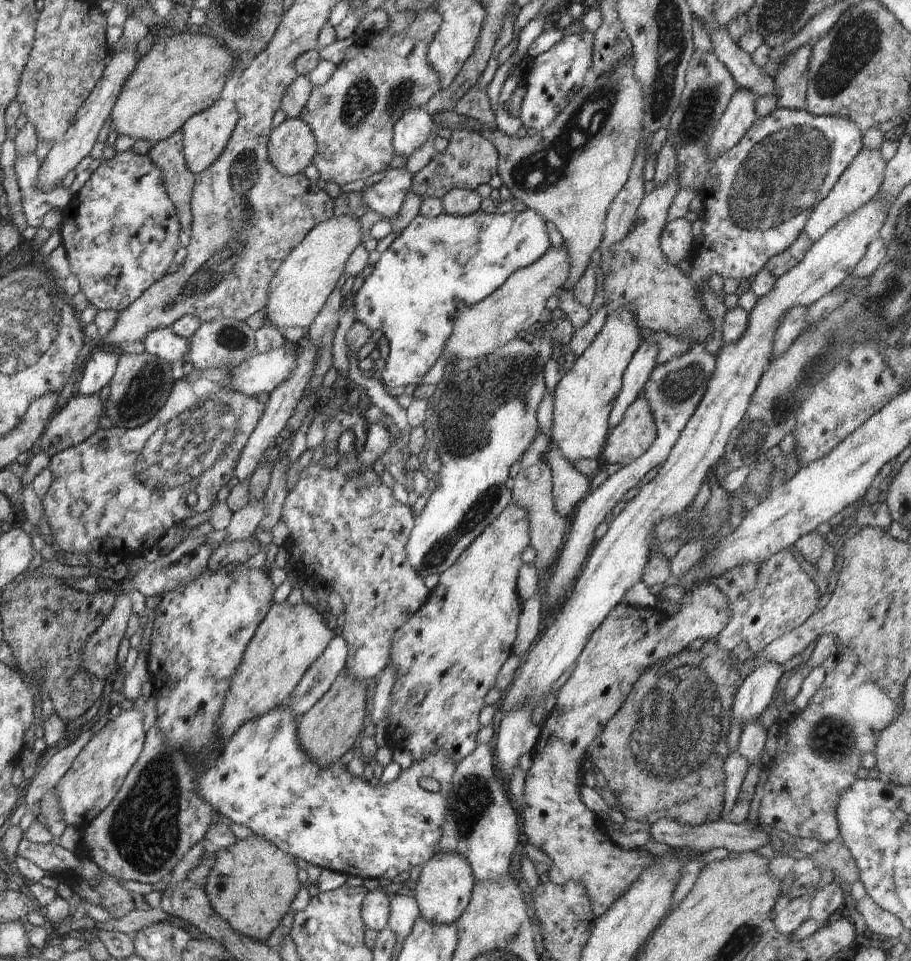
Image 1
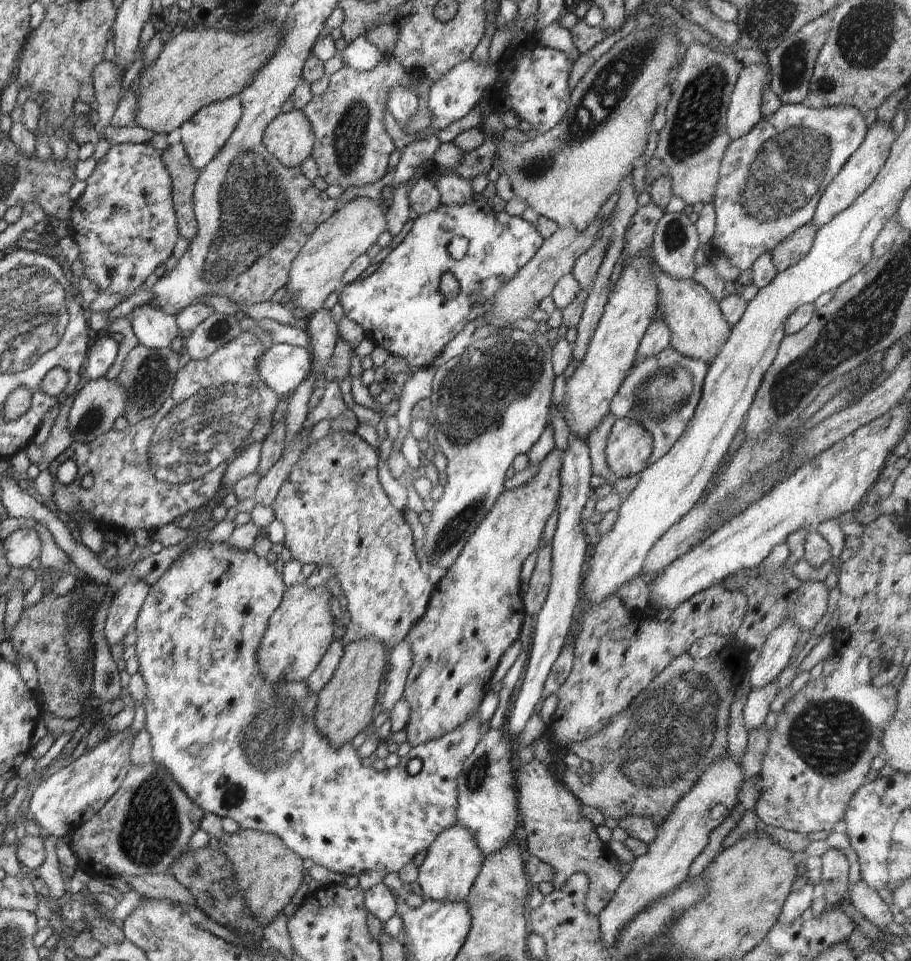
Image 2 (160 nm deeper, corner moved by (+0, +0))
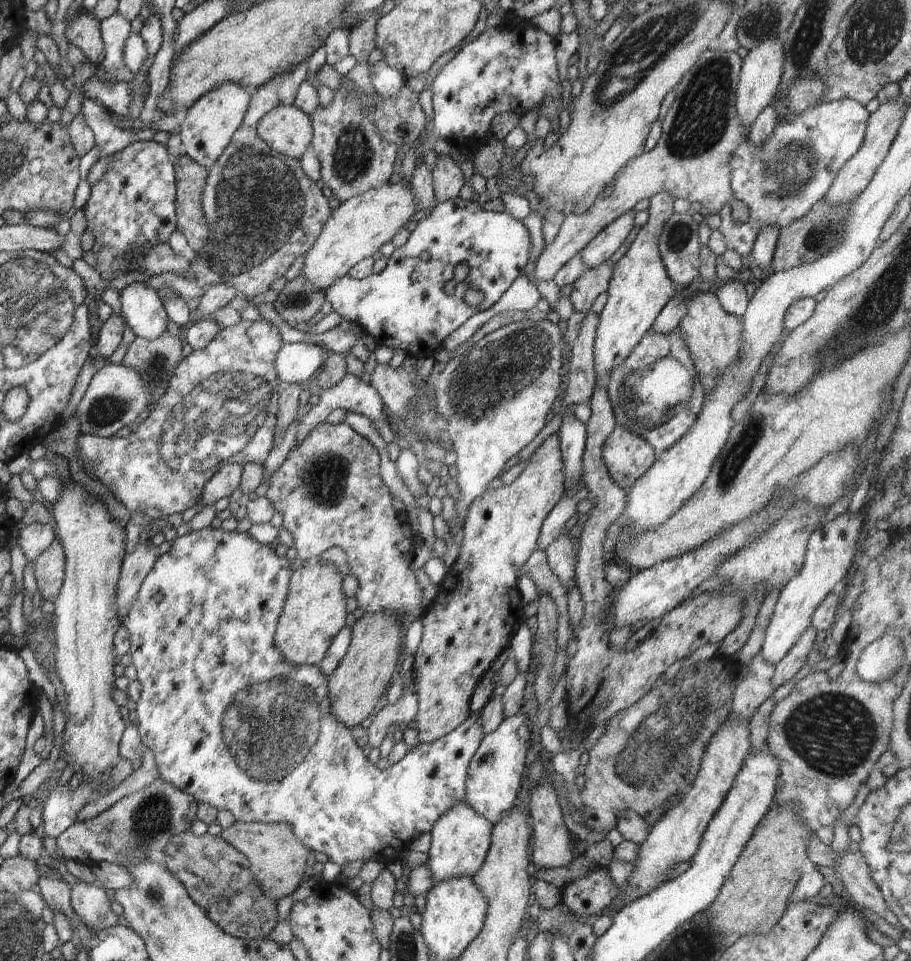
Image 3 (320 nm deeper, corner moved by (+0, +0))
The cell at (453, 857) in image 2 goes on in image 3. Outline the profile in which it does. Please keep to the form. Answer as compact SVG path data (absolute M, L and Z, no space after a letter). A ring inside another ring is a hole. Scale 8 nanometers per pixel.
M466 800L455 804L450 810L442 813L430 832L432 846L428 852L429 859L426 863L435 882L462 875L473 877L484 864L491 845L492 827L493 824L475 813Z

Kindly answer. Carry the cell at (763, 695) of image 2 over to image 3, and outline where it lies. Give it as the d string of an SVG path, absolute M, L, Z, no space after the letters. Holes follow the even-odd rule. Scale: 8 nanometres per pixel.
M808 627L801 634L798 642L790 647L788 654L774 665L775 673L773 676L773 683L775 688L792 680L792 678L798 674L800 668L806 664L808 653L816 646L816 631L814 627Z

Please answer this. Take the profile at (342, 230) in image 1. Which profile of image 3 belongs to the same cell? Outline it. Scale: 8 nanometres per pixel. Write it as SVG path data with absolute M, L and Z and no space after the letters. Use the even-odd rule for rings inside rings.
M409 182L386 183L353 196L331 212L321 233L304 258L302 274L314 290L326 290L337 278L365 258L372 257L386 242L390 242L416 215L415 196Z

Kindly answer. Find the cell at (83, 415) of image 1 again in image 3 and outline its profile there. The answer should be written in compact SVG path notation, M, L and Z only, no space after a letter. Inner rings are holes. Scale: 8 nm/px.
M105 362L101 369L97 369L84 398L77 406L76 417L80 420L81 434L106 438L116 435L120 428L140 421L145 416L152 393L153 388L136 369L131 369L123 362L119 365Z

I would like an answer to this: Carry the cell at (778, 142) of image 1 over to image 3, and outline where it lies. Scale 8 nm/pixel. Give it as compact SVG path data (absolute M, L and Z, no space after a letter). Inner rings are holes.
M845 98L845 99L838 99L835 101L824 101L806 109L800 114L792 115L789 113L784 119L778 120L775 129L773 130L772 136L767 139L765 143L761 145L755 145L749 138L748 140L744 141L738 148L734 151L732 158L730 159L730 166L731 166L731 189L733 190L733 198L736 200L740 200L740 202L744 202L746 206L749 208L750 217L748 222L744 222L744 224L733 224L732 222L732 209L729 204L725 204L719 212L721 218L721 225L719 231L724 236L727 244L728 249L736 250L740 256L743 256L744 260L751 254L753 251L753 244L755 243L758 231L764 225L772 225L777 226L778 228L784 228L788 226L791 222L797 221L798 218L804 216L819 200L822 200L827 195L828 189L831 187L833 180L836 178L838 171L858 152L858 149L862 146L862 142L864 142L865 132L867 129L867 122L869 119L869 112L866 110L864 105L861 105L858 101Z

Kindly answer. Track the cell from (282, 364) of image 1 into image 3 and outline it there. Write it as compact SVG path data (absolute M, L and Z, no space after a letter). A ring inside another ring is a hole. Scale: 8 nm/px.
M284 343L276 355L277 375L282 383L302 384L316 375L326 354L322 346L312 343Z

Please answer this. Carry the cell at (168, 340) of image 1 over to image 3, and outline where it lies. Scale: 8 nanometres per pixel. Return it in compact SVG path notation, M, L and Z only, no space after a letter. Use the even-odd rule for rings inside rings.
M134 281L119 290L119 299L125 324L137 337L154 340L167 330L164 303L144 281Z

